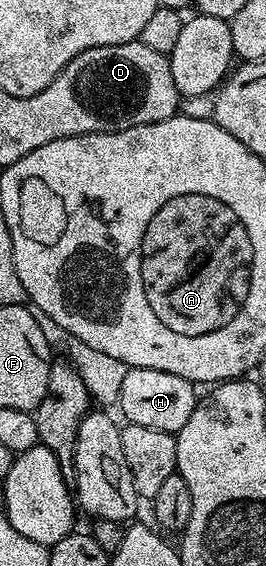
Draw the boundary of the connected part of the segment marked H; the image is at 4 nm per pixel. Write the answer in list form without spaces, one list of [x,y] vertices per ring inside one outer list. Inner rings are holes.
[[[130,368],[120,387],[116,403],[122,409],[125,421],[129,424],[144,424],[144,428],[156,428],[156,432],[168,432],[177,435],[184,424],[188,424],[188,416],[192,416],[199,395],[194,394],[195,383],[187,378],[176,376],[172,372],[160,372],[156,368]]]

